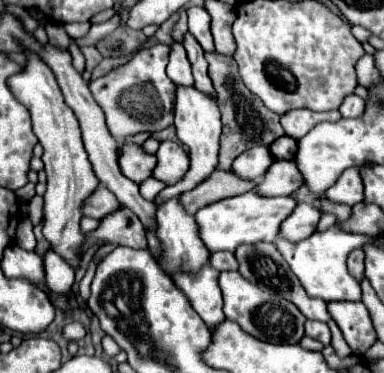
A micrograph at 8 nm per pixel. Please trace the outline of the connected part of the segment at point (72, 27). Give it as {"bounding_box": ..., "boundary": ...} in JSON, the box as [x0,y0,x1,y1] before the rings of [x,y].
{"bounding_box":[64,22,90,38],"boundary":[[[84,22],[84,24],[64,24],[64,28],[66,28],[66,32],[68,32],[68,36],[70,38],[84,38],[84,34],[88,32],[88,28],[90,28],[90,24],[88,22]]]}

